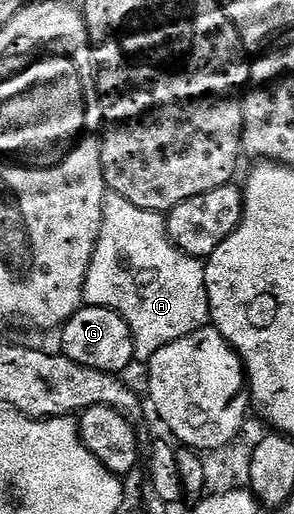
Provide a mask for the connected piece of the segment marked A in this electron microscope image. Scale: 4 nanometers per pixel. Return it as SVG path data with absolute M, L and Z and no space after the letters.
M108 192L103 204L103 222L97 247L89 263L89 275L85 275L83 299L88 305L119 313L121 319L129 323L135 361L146 363L153 359L157 351L161 351L161 347L177 343L177 339L185 339L185 335L193 335L193 331L208 328L211 308L203 267L204 262L200 258L185 255L167 238L167 218L164 214L133 207L129 199L121 199L121 195Z

